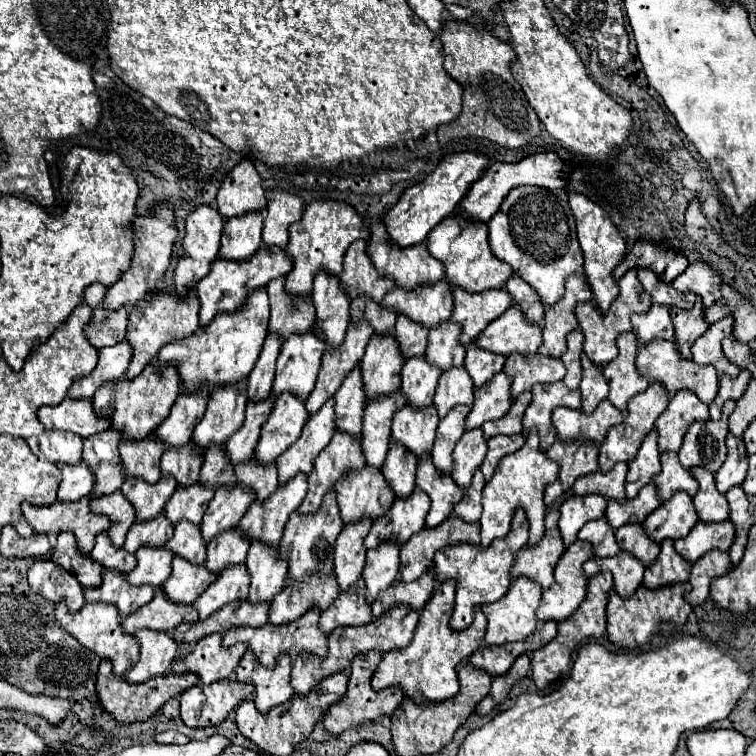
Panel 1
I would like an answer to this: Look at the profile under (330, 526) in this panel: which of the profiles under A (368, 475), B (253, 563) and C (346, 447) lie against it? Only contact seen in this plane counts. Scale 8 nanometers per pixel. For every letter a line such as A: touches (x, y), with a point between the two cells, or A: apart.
A: touches (338, 506)
B: touches (285, 559)
C: touches (320, 505)

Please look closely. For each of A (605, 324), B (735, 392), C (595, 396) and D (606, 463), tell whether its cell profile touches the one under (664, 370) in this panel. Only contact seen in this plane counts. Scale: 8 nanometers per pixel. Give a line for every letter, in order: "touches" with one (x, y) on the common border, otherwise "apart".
A: apart
B: touches (717, 390)
C: apart
D: touches (663, 385)

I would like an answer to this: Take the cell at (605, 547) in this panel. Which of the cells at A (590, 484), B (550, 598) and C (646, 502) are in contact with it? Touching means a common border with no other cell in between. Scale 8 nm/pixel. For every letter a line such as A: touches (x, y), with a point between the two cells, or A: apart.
A: apart
B: touches (589, 543)
C: touches (609, 522)

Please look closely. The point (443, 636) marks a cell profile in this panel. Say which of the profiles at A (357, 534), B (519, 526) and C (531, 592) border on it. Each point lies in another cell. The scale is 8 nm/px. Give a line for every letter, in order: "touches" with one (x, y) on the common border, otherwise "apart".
A: apart
B: touches (454, 606)
C: touches (486, 627)

